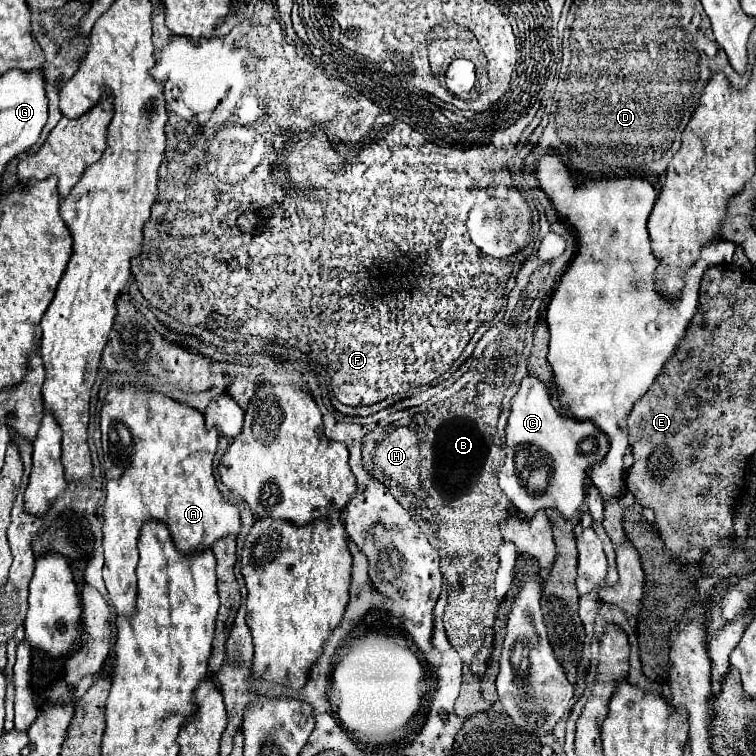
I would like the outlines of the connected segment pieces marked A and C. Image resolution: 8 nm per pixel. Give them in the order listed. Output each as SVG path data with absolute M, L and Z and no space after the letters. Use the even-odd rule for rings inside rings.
M133 385L109 389L101 409L101 441L105 453L107 481L107 497L103 505L103 579L109 591L109 601L117 613L133 613L133 601L137 595L137 537L143 521L157 519L165 523L175 539L175 545L181 551L207 549L223 535L239 533L239 507L233 499L225 499L221 495L213 477L213 457L217 439L217 427L207 429L201 411L171 399L165 393L143 391Z
M525 375L515 397L511 399L511 415L509 415L509 421L505 427L505 439L507 439L505 441L507 457L505 457L505 465L499 471L499 487L511 499L511 503L517 507L517 511L521 511L529 519L539 509L553 507L553 509L559 509L567 519L573 519L577 515L583 499L585 499L587 469L591 469L595 465L595 461L601 461L609 449L607 437L593 423L575 421L571 417L559 415L557 409L551 405L551 395L549 395L547 385L541 379L537 379L535 375ZM591 435L597 443L597 453L595 455L583 455L579 449L579 443ZM523 449L541 449L551 457L553 469L551 469L549 485L541 493L529 491L519 477L519 471L515 467L517 465L515 457Z

